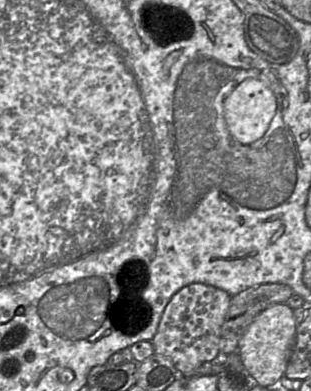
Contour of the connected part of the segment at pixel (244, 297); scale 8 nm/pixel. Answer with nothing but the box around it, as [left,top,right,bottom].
[220,283,292,355]

